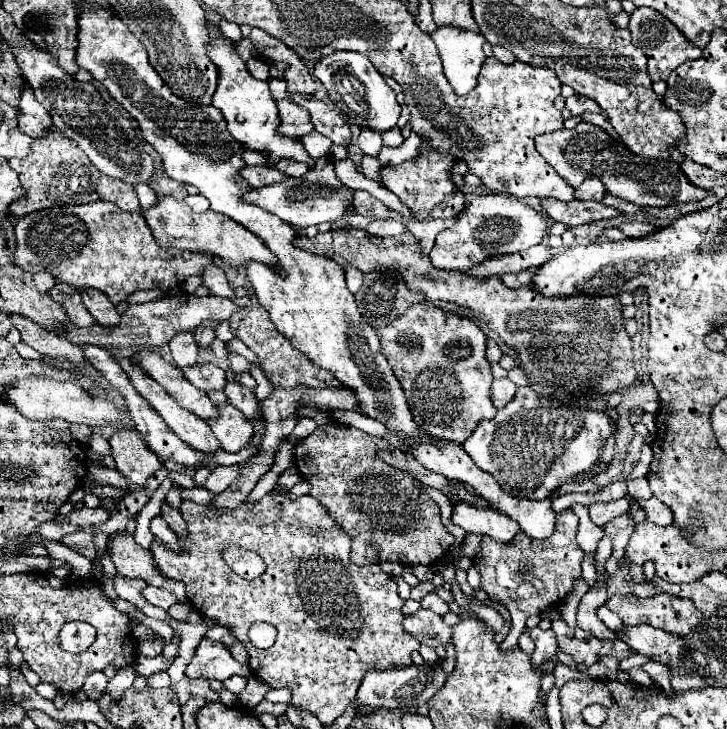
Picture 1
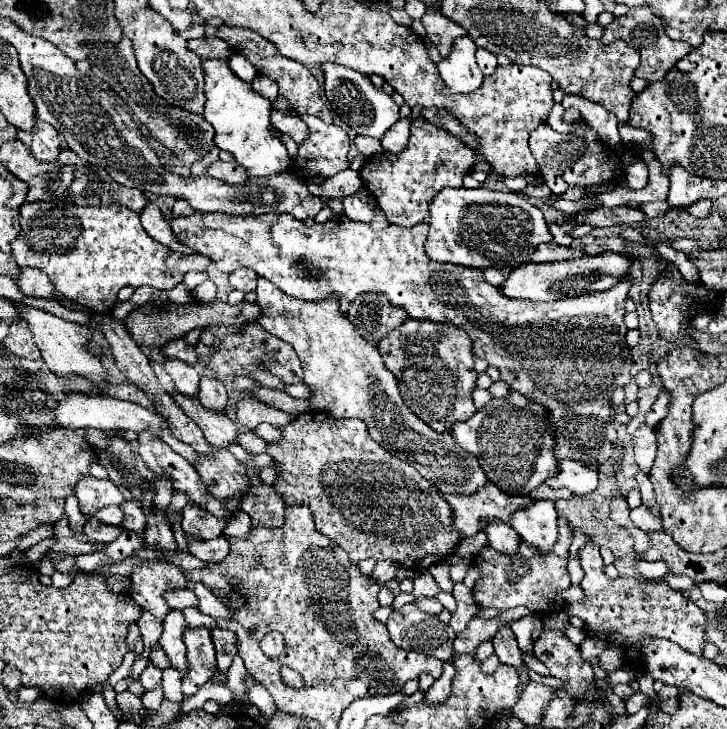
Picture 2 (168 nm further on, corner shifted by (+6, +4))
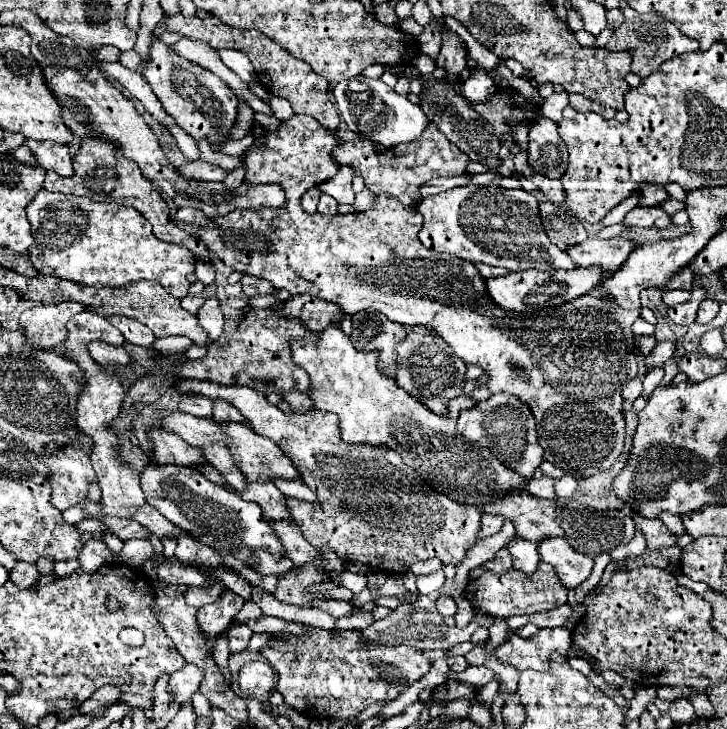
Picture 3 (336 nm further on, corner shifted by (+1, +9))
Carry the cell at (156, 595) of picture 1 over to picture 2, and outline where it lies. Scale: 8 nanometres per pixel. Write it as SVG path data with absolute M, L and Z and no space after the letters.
M182 589L180 591L168 591L168 595L164 595L164 599L172 609L180 609L180 611L198 605L194 591L182 591Z

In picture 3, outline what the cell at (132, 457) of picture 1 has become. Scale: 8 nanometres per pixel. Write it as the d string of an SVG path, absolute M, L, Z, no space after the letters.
M131 538L125 542L121 550L121 558L129 566L141 566L151 556L149 548L153 548L153 544L147 538L135 538L135 540Z

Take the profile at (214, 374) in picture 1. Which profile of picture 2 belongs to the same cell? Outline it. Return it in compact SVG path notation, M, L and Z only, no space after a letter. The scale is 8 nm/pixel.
M202 377L200 381L200 403L206 407L206 409L212 409L212 411L224 411L226 409L226 389L222 385L222 381L214 379L214 377Z

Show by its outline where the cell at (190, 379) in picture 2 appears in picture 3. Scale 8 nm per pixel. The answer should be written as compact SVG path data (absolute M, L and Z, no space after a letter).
M181 394L179 410L195 414L195 416L211 418L211 414L213 414L213 400L205 398L201 394Z

